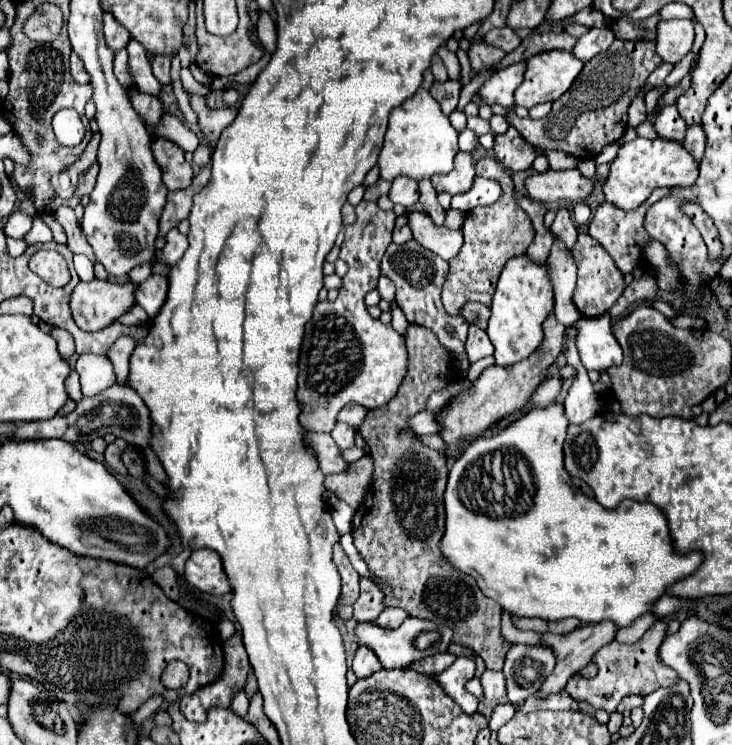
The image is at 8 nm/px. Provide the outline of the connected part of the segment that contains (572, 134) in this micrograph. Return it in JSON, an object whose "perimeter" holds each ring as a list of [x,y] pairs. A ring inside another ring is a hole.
{"perimeter":[[[613,41],[613,45],[585,63],[577,81],[563,93],[543,119],[521,119],[515,111],[507,113],[507,123],[515,127],[527,143],[547,151],[563,151],[577,159],[593,159],[605,145],[615,143],[627,129],[627,109],[647,77],[661,59],[655,51],[655,41]]]}

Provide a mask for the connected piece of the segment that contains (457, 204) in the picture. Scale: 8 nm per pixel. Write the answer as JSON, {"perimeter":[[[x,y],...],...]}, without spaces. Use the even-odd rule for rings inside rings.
{"perimeter":[[[475,177],[475,185],[467,191],[467,193],[461,193],[461,195],[453,195],[451,199],[451,209],[457,209],[457,211],[471,211],[479,205],[491,205],[499,199],[501,195],[501,187],[497,181],[491,181],[491,179],[485,179],[485,177]]]}

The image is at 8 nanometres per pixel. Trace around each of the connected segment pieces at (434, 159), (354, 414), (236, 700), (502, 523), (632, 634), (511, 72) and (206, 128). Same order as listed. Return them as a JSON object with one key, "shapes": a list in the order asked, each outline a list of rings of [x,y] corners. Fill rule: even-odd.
{"shapes":[[[[419,89],[403,105],[395,107],[389,117],[389,129],[385,133],[385,143],[377,161],[379,175],[385,181],[393,181],[399,175],[411,177],[415,181],[431,179],[433,175],[451,173],[453,159],[459,153],[457,131],[449,119],[441,113],[437,101],[429,95],[427,89]]],[[[349,403],[345,405],[339,415],[337,415],[337,421],[343,421],[347,425],[353,425],[353,427],[359,427],[363,423],[363,417],[367,415],[367,409],[363,409],[361,405],[357,403]]],[[[235,691],[233,693],[233,701],[231,701],[231,709],[235,709],[235,713],[241,713],[241,717],[247,715],[247,707],[249,707],[249,699],[245,695],[245,691]]],[[[551,403],[543,409],[531,409],[519,421],[507,425],[493,437],[473,441],[449,471],[445,491],[445,535],[441,549],[455,569],[471,575],[487,597],[493,597],[503,609],[517,617],[539,617],[559,621],[577,617],[583,623],[613,621],[617,627],[629,627],[635,619],[651,613],[655,601],[667,593],[667,587],[689,577],[703,563],[701,551],[685,555],[675,553],[665,513],[647,501],[625,499],[619,509],[605,509],[593,497],[571,487],[563,465],[563,443],[567,431],[563,405]],[[509,457],[525,457],[535,491],[529,493],[519,483]],[[493,489],[505,489],[505,499],[495,499]]],[[[647,615],[647,617],[641,617],[639,621],[635,621],[635,625],[631,629],[619,629],[615,639],[619,643],[635,643],[639,641],[639,637],[643,637],[643,633],[657,621],[659,617],[657,615]]],[[[525,61],[509,65],[505,69],[499,69],[493,73],[493,77],[489,81],[485,81],[479,89],[481,99],[487,105],[501,105],[501,107],[513,107],[515,105],[515,89],[523,83],[523,75],[525,75]]],[[[191,95],[189,101],[191,101],[191,109],[197,113],[199,129],[201,129],[201,133],[203,133],[203,137],[205,137],[207,143],[215,143],[219,139],[221,131],[237,115],[237,109],[231,109],[231,107],[225,107],[225,109],[209,109],[205,105],[205,97],[201,97],[201,95]]]]}

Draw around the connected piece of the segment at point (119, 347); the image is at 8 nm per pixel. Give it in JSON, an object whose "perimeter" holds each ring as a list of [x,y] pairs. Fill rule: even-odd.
{"perimeter":[[[123,337],[119,343],[115,343],[109,351],[109,359],[113,363],[113,371],[115,371],[115,377],[117,377],[117,383],[125,383],[127,381],[127,375],[129,375],[129,357],[135,349],[135,343],[131,341],[131,337]]]}

